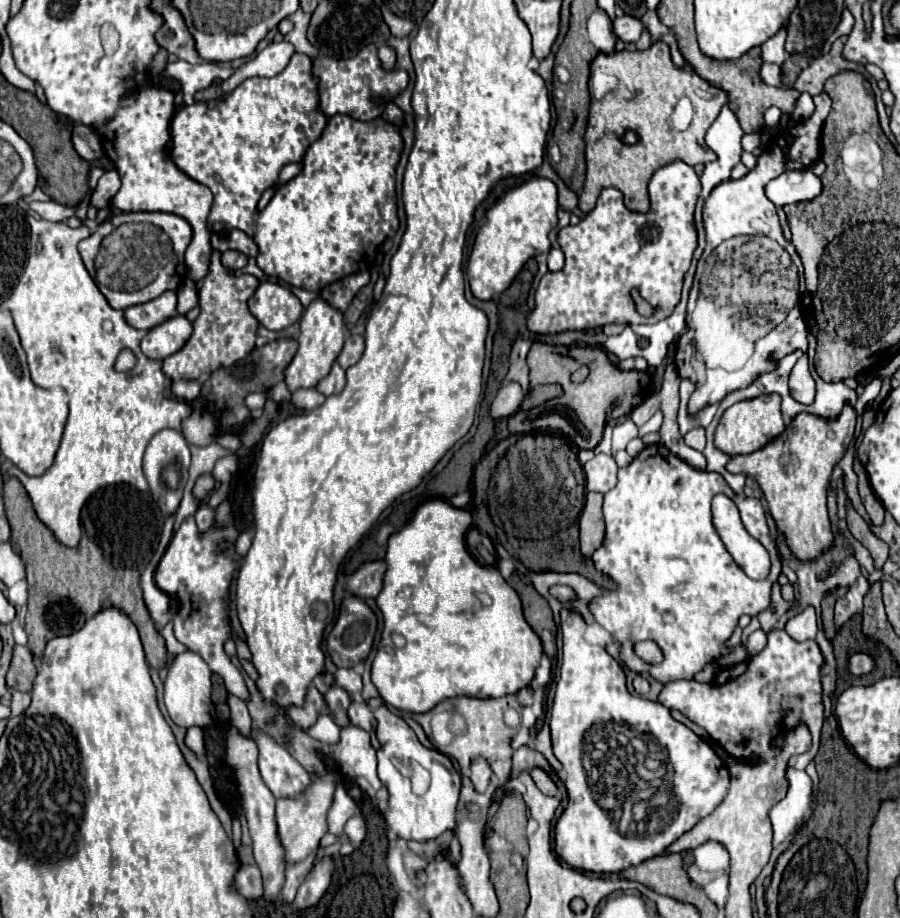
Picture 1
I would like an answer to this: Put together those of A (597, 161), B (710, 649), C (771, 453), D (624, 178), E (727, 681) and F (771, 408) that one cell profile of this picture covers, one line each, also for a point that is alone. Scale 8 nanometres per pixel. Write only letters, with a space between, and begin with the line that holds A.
A D
B
C
E
F

